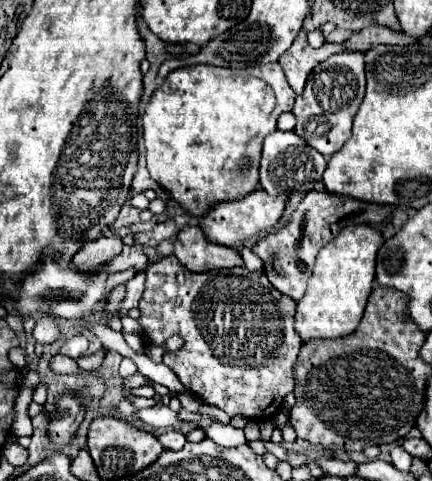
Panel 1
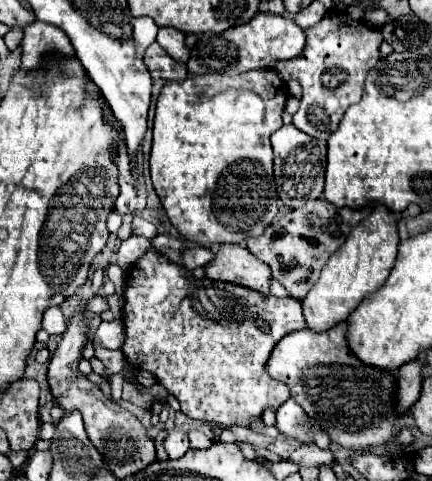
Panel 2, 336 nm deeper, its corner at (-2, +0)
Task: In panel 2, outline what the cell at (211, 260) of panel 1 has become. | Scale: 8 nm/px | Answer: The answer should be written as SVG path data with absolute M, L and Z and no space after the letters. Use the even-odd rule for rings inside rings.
M221 244L213 262L205 266L205 276L269 294L271 270L241 244Z

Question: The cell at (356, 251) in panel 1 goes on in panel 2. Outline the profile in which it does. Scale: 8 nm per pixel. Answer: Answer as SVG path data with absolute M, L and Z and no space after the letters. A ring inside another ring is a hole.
M377 206L365 220L353 226L343 246L331 254L319 280L303 300L307 328L313 332L325 332L339 322L345 322L347 316L363 302L363 298L385 284L397 258L397 244L397 220L385 206Z

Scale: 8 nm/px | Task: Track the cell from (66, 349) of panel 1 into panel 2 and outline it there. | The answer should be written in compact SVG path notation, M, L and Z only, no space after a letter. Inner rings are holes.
M119 320L115 322L101 322L101 326L97 328L93 340L99 342L103 348L121 348L123 344L123 324Z

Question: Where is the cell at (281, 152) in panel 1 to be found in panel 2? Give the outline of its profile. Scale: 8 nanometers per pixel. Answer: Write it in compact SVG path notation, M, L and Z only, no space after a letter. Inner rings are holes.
M293 124L281 126L273 136L273 154L275 154L275 184L277 194L283 202L289 200L309 200L323 196L325 184L325 158L327 158L327 144L323 140L315 140L295 128Z

